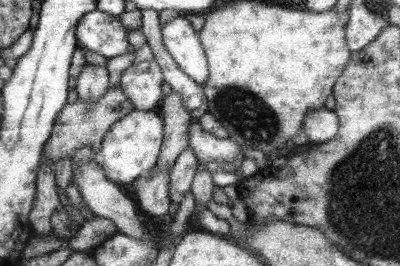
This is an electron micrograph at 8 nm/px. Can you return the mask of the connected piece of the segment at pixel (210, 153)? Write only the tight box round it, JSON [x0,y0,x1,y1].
[189,119,244,165]

